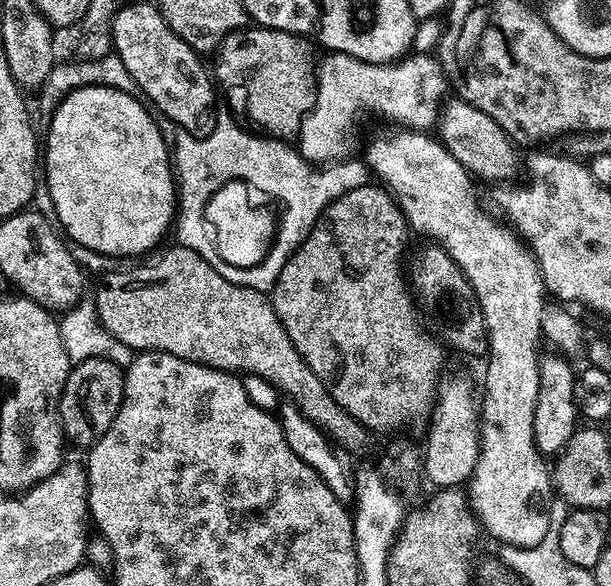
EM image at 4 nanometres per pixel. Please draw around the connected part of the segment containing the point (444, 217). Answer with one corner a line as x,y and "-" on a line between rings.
400,127
395,131
397,133
378,134
377,137
369,143
368,150
362,154
363,160
366,162
371,176
392,194
393,201
395,201
404,212
404,219
408,222
409,230
411,230
413,234
421,233
422,236
429,237
429,239
432,240
429,242
442,247
446,253
451,255
458,268
464,272
468,284
472,286
474,295
478,295
478,303
482,307
482,315
484,316
484,326
488,329
488,352
486,354
488,366
484,369
485,393
483,389
482,400
480,401
480,454
478,455
478,463
474,467
472,476
466,485
466,492
470,500
472,512
476,514
481,526
483,526
487,532
489,529
489,531
500,540
500,543
503,543
505,546
529,546
537,544
546,534
550,524
548,509
551,507
554,498
554,481
550,476
549,462
548,465
544,462
547,461
545,454
541,453
540,450
536,448
536,440
534,439
534,407
538,403
540,358
542,356
542,350
540,350
540,345
542,346
541,329
544,308
546,306
546,300
544,300
544,297
546,298
546,290
544,287
544,280
540,274
540,268
527,244
525,244
515,232
512,232
503,224
501,224
502,226
495,225
495,223
480,210
479,205
476,203
476,195
472,191
472,183
474,183
473,178
470,176
468,170
462,167
462,163
458,163
458,159
454,159
454,155
450,155
448,148
446,148
439,139
419,129

